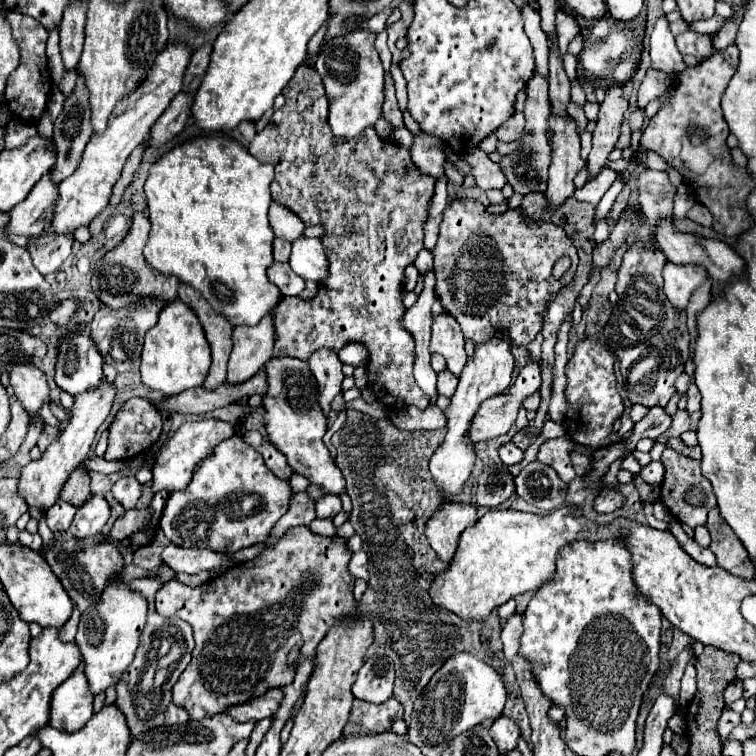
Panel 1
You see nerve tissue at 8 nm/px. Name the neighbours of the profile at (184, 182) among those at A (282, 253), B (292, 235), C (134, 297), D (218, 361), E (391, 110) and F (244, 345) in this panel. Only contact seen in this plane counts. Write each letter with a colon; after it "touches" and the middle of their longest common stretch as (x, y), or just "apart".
A: touches (273, 249)
B: touches (269, 220)
C: touches (145, 258)
D: touches (208, 303)
E: apart
F: touches (253, 325)

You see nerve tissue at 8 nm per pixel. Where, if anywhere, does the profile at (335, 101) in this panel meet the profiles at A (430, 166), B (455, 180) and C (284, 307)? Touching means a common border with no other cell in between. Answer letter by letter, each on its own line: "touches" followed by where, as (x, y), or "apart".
A: apart
B: apart
C: touches (327, 101)

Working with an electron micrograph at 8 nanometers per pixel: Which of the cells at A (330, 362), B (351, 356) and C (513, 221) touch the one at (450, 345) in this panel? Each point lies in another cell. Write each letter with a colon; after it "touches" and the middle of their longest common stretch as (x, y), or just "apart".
A: apart
B: apart
C: touches (457, 323)

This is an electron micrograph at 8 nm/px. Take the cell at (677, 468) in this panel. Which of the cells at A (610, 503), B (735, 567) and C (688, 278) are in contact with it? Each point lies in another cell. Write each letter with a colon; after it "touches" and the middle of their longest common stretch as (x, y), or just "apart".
A: apart
B: touches (707, 514)
C: apart

